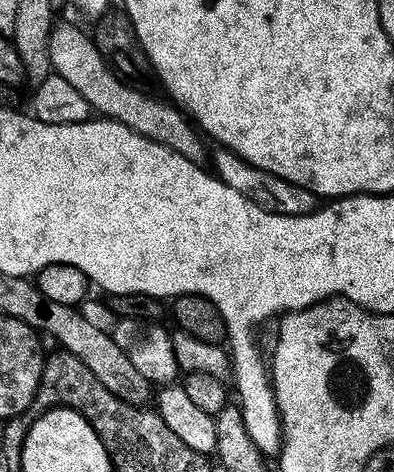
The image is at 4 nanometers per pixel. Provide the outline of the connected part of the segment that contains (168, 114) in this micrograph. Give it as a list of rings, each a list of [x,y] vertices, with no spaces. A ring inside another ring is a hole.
[[[57,21],[48,36],[48,55],[53,71],[62,76],[62,80],[69,82],[81,96],[86,96],[97,115],[114,118],[134,132],[161,142],[166,148],[186,156],[192,162],[200,162],[203,154],[205,157],[206,148],[204,152],[204,146],[200,143],[201,135],[193,123],[171,101],[159,102],[148,94],[139,94],[132,87],[135,85],[121,78],[119,73],[105,62],[89,31],[87,34],[86,31],[79,30],[72,22]]]

